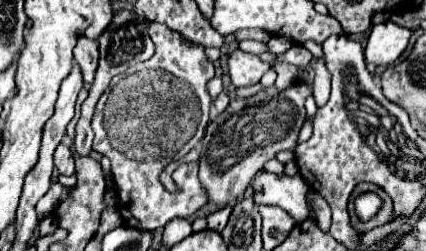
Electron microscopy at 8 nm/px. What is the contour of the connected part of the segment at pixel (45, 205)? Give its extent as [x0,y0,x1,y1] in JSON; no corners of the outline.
[37,181,71,213]

